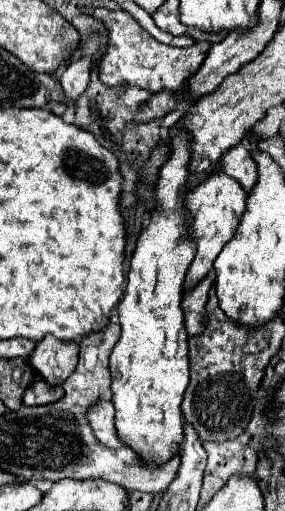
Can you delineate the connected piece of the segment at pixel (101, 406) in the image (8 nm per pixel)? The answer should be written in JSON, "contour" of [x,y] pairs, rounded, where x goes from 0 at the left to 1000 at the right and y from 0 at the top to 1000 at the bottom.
{"contour":[[[351,785],[309,800],[309,820],[330,840],[330,851],[344,863],[386,879],[442,875],[442,867],[421,859],[407,836],[400,836],[400,793],[393,785]]]}

